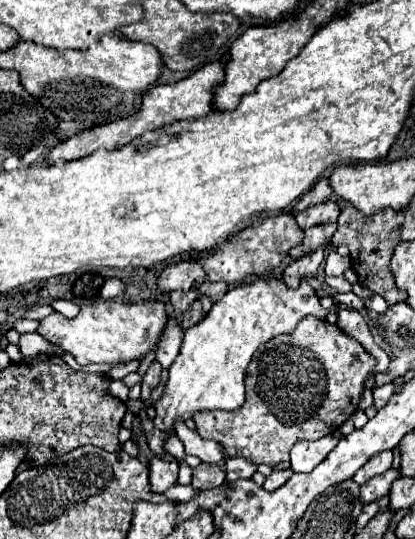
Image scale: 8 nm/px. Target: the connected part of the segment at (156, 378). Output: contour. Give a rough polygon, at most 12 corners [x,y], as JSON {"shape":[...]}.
{"shape":[[152,361],[142,377],[142,401],[160,383],[160,363]]}

